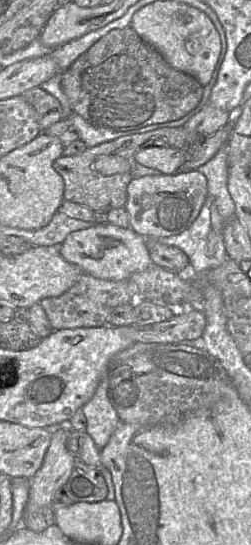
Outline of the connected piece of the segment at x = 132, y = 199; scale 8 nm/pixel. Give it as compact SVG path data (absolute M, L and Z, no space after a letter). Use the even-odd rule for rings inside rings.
M198 170L176 174L159 174L133 179L127 187L124 209L129 216L129 227L144 238L177 235L191 226L207 198L207 179Z

